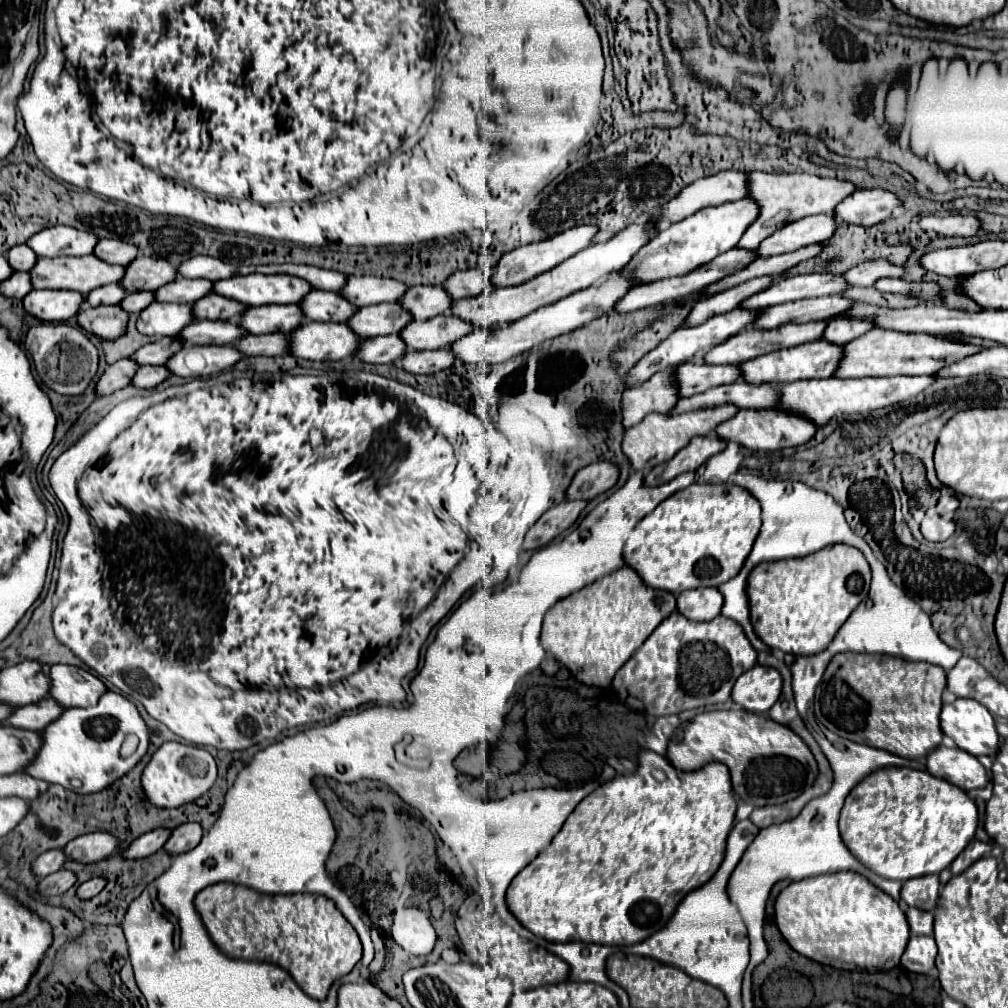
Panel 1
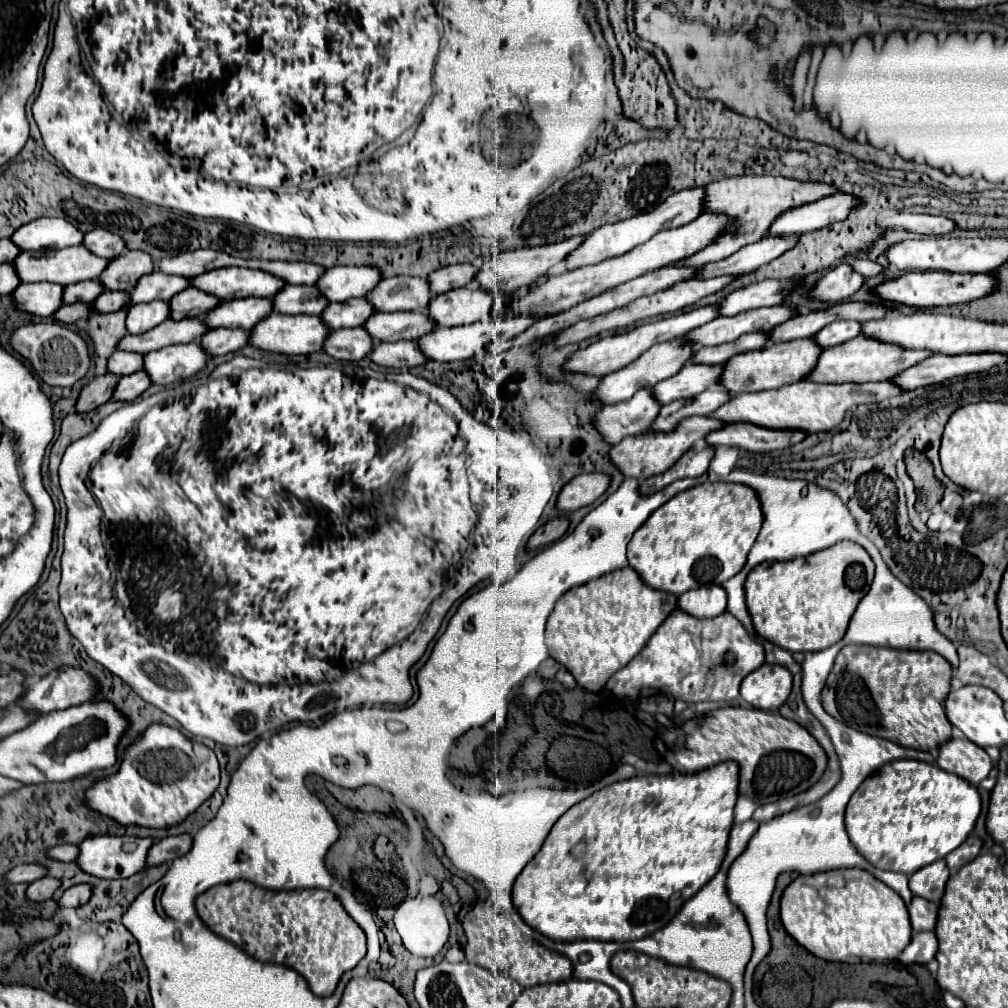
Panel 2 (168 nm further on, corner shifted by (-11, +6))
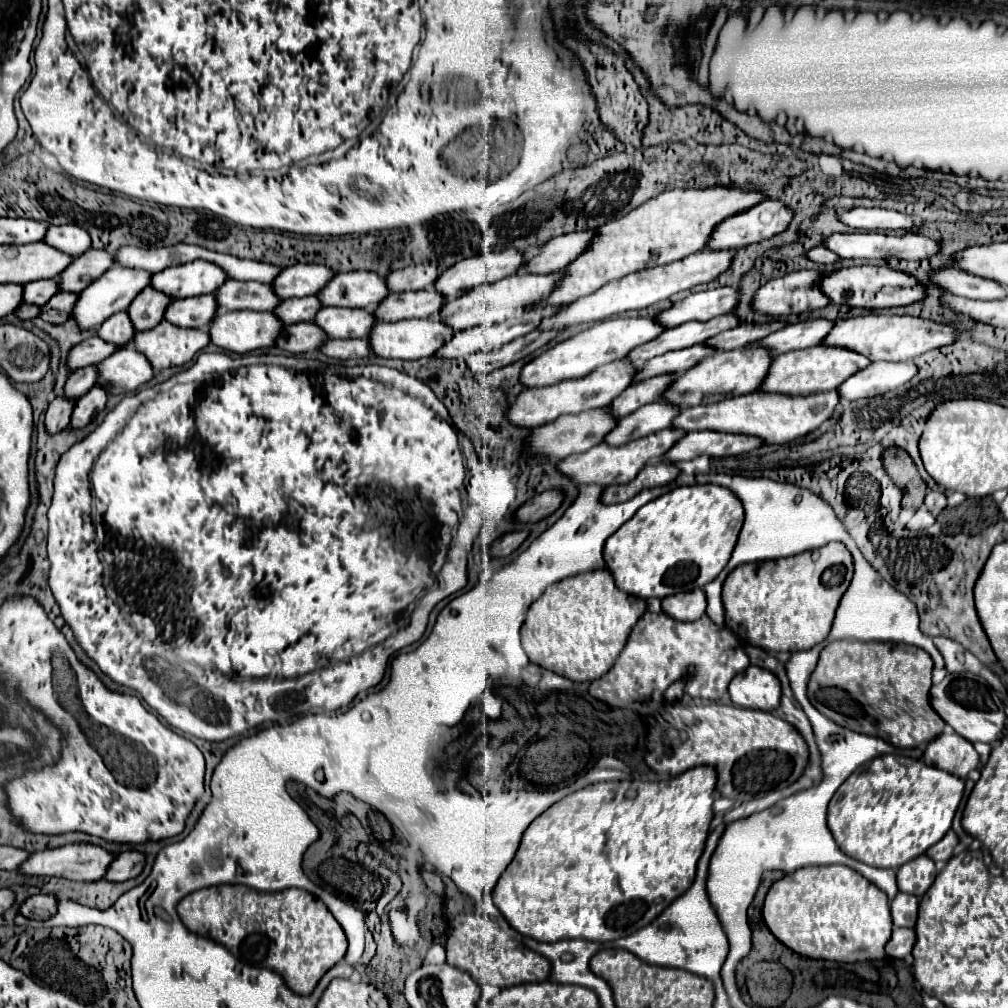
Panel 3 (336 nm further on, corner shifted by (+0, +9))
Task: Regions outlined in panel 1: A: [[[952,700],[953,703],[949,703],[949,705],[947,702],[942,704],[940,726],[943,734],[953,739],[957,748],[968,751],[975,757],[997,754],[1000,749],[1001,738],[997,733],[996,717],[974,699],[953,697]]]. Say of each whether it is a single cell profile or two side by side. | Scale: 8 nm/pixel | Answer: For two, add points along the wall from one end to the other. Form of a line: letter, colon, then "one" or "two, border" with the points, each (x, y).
A: one

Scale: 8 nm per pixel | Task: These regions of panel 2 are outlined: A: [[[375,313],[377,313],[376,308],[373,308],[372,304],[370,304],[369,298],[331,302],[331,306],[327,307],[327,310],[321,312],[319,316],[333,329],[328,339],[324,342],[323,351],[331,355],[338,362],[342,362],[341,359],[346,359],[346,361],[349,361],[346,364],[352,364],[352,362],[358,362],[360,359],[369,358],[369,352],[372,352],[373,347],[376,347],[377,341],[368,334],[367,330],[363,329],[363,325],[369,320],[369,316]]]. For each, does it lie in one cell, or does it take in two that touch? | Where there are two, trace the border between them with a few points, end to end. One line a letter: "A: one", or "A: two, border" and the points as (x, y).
A: two, border (362, 326), (336, 328), (333, 330)

